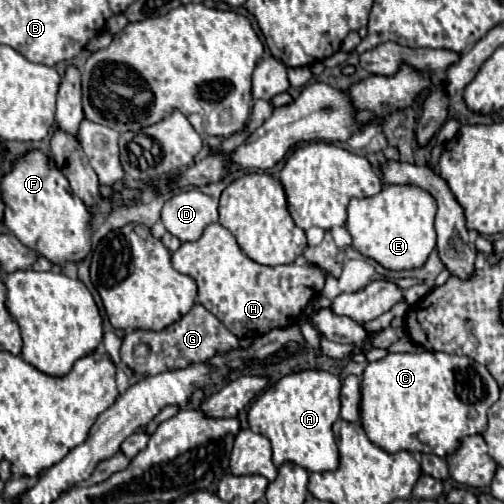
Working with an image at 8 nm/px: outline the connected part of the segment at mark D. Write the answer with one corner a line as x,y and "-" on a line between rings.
182,190
176,192
162,208
162,222
170,234
180,242
194,242
202,236
204,228
218,220
218,202
200,190

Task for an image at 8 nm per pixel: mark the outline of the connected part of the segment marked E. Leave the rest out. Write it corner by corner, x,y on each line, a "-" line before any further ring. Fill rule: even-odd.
386,186
376,196
352,198
348,204
346,230
352,236
352,246
366,258
376,260
388,270
420,268
436,248
434,230
436,202
418,186

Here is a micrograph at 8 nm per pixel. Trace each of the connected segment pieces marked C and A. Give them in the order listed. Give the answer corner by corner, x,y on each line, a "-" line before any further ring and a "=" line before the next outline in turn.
418,350
412,354
386,354
376,362
368,362
360,380
360,390
360,422
372,444
390,454
398,450
408,450
428,454
432,452
440,458
454,452
462,436
484,432
486,414
500,394
498,384
482,364
466,356
450,356
444,352
428,350
=
302,370
270,384
250,406
248,426
272,444
276,466
294,462
308,472
328,472
338,468
338,448
332,424
340,418
340,378
322,370

